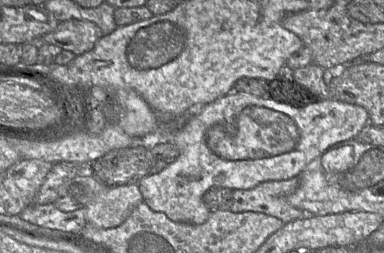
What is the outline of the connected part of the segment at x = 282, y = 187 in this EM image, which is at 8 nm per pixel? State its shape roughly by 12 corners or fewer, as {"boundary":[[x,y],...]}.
{"boundary":[[298,176],[233,190],[233,213],[263,213],[284,224],[307,214],[288,196]]}

